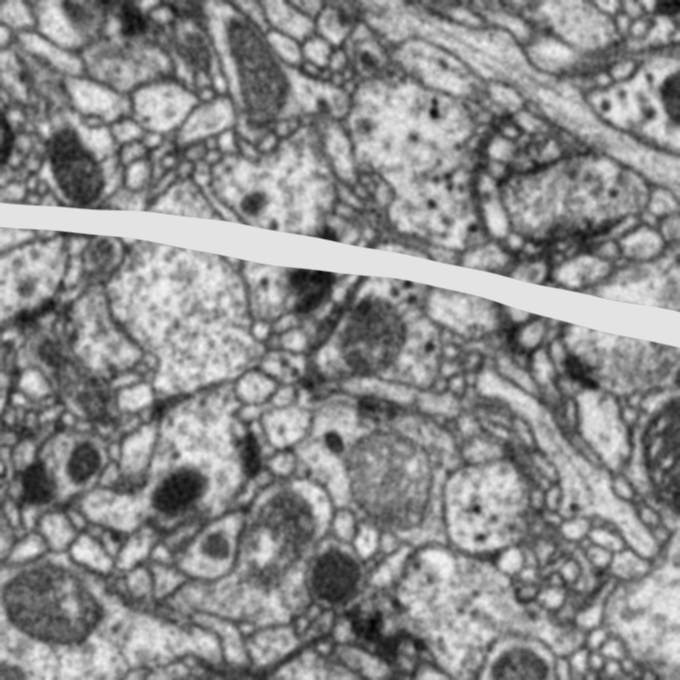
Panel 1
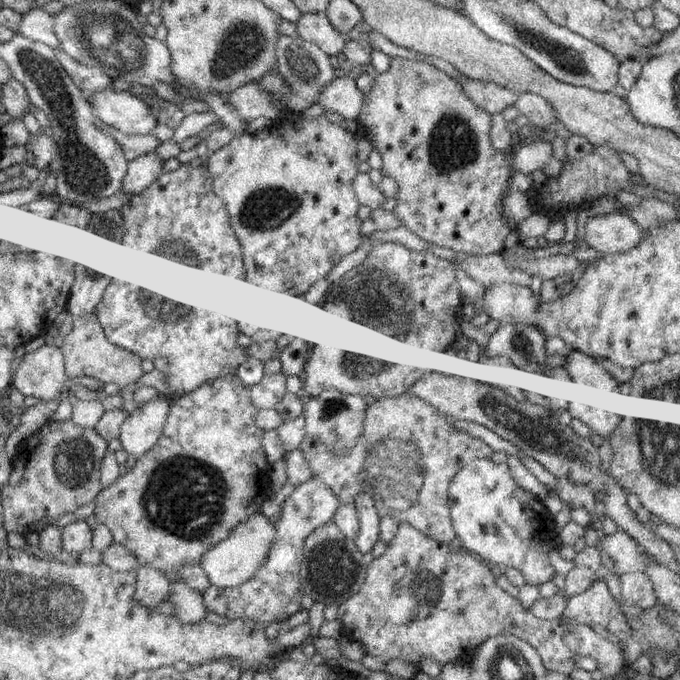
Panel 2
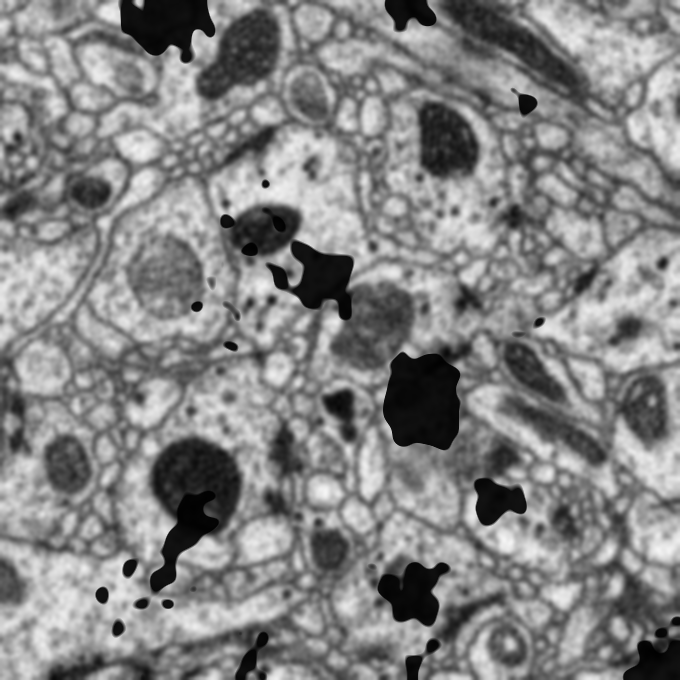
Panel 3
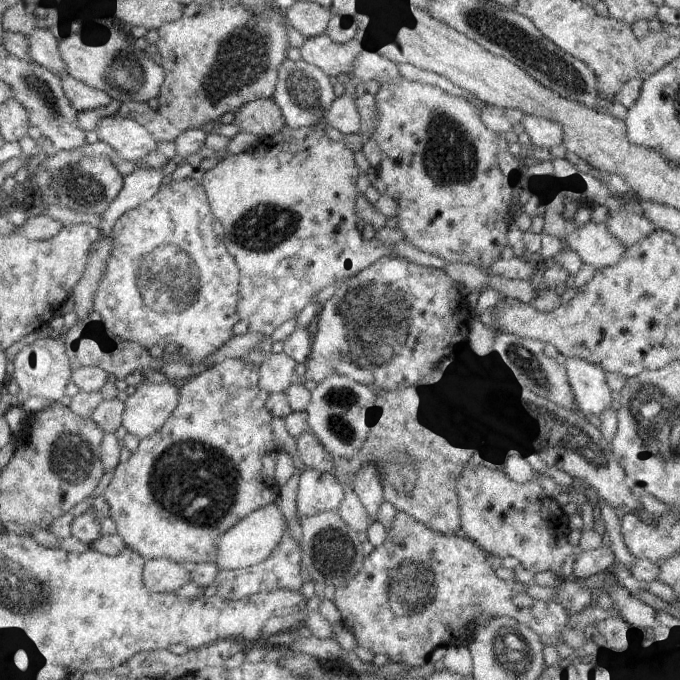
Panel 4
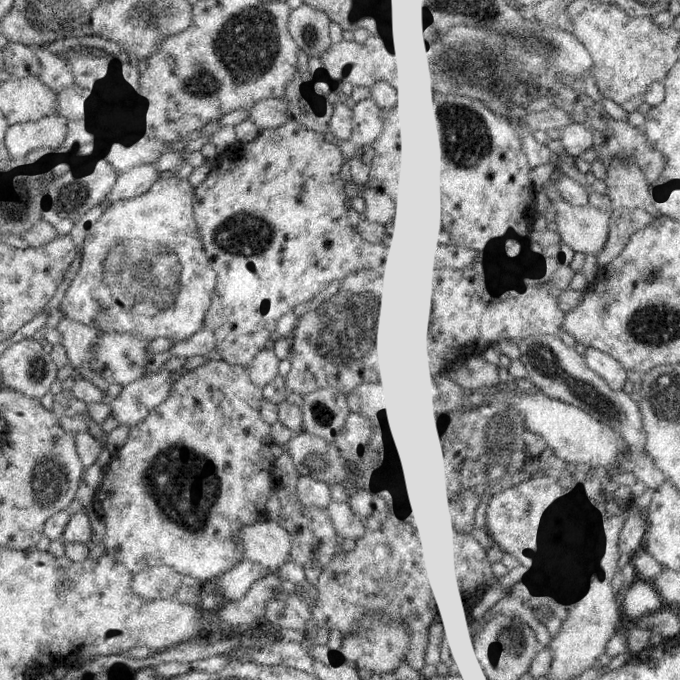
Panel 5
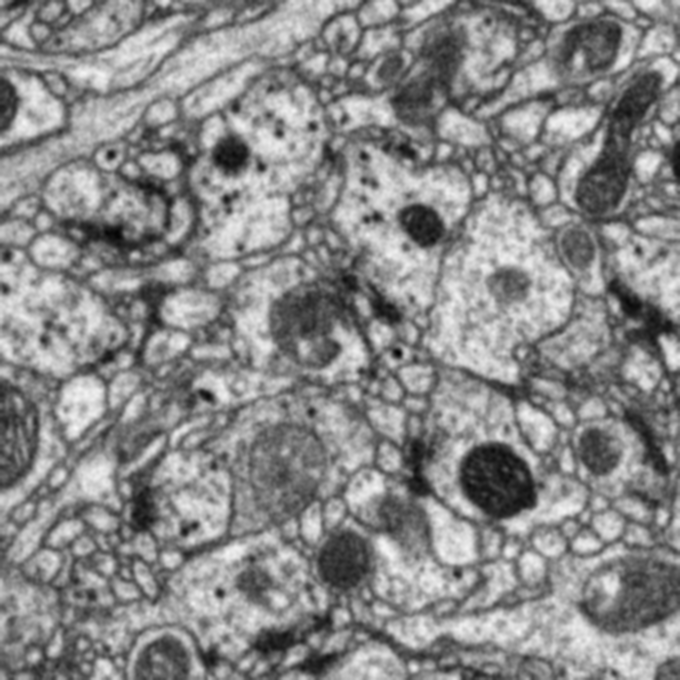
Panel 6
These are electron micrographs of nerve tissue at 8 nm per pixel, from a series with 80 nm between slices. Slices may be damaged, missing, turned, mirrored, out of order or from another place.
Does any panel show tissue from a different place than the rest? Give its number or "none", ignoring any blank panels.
none

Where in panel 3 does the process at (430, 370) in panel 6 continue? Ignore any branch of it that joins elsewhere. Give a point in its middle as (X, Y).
(279, 367)

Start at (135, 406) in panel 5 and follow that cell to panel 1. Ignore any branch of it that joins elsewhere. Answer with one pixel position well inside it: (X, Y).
(137, 448)

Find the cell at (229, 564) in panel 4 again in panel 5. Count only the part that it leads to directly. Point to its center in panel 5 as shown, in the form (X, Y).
(267, 542)

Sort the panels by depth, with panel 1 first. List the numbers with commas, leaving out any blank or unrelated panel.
1, 6, 2, 4, 3, 5

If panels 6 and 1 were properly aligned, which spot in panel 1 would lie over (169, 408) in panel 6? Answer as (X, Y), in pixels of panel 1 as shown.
(507, 424)

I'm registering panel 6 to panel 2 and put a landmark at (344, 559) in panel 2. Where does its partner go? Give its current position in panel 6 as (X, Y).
(332, 548)

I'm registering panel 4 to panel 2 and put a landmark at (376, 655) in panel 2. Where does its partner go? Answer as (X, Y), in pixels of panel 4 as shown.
(378, 646)

